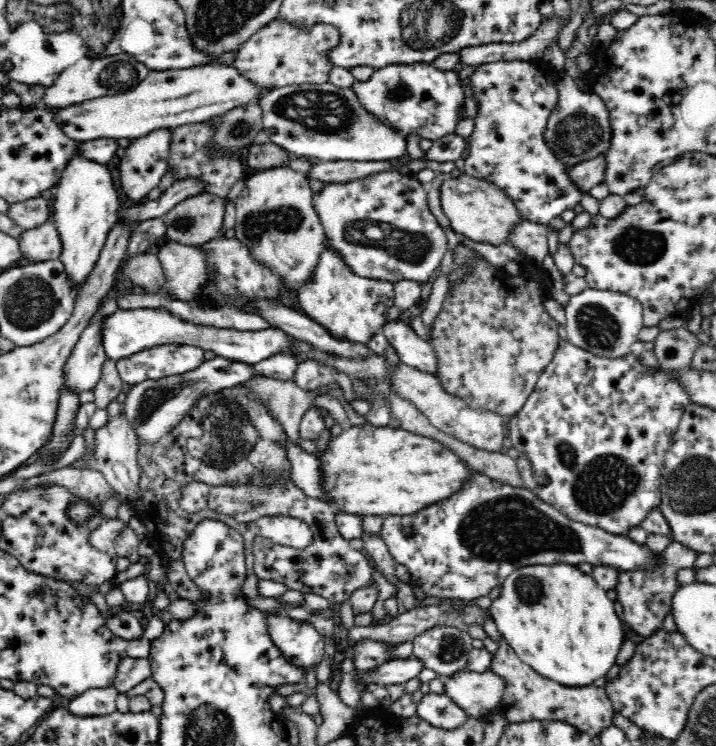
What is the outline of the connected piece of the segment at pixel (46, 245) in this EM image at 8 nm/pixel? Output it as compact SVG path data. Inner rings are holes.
M52 220L44 221L36 228L24 229L24 234L16 241L22 258L31 263L59 259L62 252L62 241Z

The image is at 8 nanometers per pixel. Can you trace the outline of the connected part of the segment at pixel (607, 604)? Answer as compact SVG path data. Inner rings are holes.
M578 565L521 566L506 577L488 610L505 643L536 672L562 685L589 685L606 676L623 641L621 620L606 593Z

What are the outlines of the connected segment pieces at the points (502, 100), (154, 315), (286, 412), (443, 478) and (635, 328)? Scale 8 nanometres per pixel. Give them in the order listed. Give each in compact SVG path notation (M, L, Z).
M512 60L512 62L500 61L480 65L479 69L471 75L471 80L468 85L470 95L472 95L477 101L478 114L475 116L476 122L473 133L469 136L468 156L463 159L465 166L464 174L494 183L499 189L502 189L504 193L512 199L512 201L514 201L514 204L518 207L518 211L520 211L520 215L522 215L522 220L537 222L546 226L551 222L554 216L558 216L561 212L564 212L564 210L573 208L578 204L580 197L584 194L584 192L578 190L577 186L574 186L570 182L570 179L567 177L567 167L559 162L558 157L550 152L550 149L543 141L543 132L545 131L546 121L558 102L558 88L556 88L558 78L559 72L552 71L541 62L522 62L521 60Z
M160 306L160 308L132 308L132 310L118 310L114 315L106 318L104 324L104 349L106 356L116 363L120 358L131 355L133 352L166 343L187 344L197 346L200 350L213 352L215 356L238 360L254 365L256 362L266 360L273 352L290 353L287 348L289 335L278 328L270 327L261 330L236 330L232 328L219 328L214 325L196 324L173 314Z
M254 376L246 385L252 387L252 391L272 409L272 413L278 417L278 421L282 423L286 431L289 442L294 447L299 447L300 444L300 429L299 424L306 410L313 408L310 405L312 399L319 393L326 394L326 386L319 392L307 395L299 387L297 387L292 380L280 381L277 379L268 379L262 376Z
M368 423L351 425L342 430L321 456L322 485L330 494L336 512L346 512L360 517L379 516L404 517L420 510L438 505L452 498L475 470L459 454L448 449L434 438L407 431L404 428L378 428Z
M588 288L580 294L568 296L564 307L568 341L599 357L616 358L627 355L628 347L638 340L638 332L645 326L642 304L617 291Z

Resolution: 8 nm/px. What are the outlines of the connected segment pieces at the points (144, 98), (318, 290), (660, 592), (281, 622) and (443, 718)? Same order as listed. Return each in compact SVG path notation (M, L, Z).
M194 66L184 70L148 71L138 86L124 94L98 97L70 105L63 109L51 109L57 127L77 142L97 139L135 139L154 129L201 123L210 117L222 116L235 106L256 102L265 92L246 80L233 66Z
M330 247L323 250L314 277L303 286L293 302L299 312L312 322L317 322L332 338L364 346L381 330L387 321L387 310L393 304L394 284L360 278L350 273L350 267Z
M672 540L663 550L662 555L664 555L664 564L660 568L656 568L654 572L647 570L620 571L620 576L618 576L618 586L615 590L618 594L617 601L623 608L624 622L631 631L641 637L647 637L655 633L657 628L662 627L664 614L671 609L672 597L679 588L676 585L675 572L680 568L694 569L699 552L688 548L681 542Z
M268 614L267 629L274 644L282 651L286 660L306 670L310 664L317 663L324 653L324 641L314 625L296 620L290 615Z
M427 693L417 696L417 716L426 720L430 725L452 730L465 726L469 715L446 693Z

